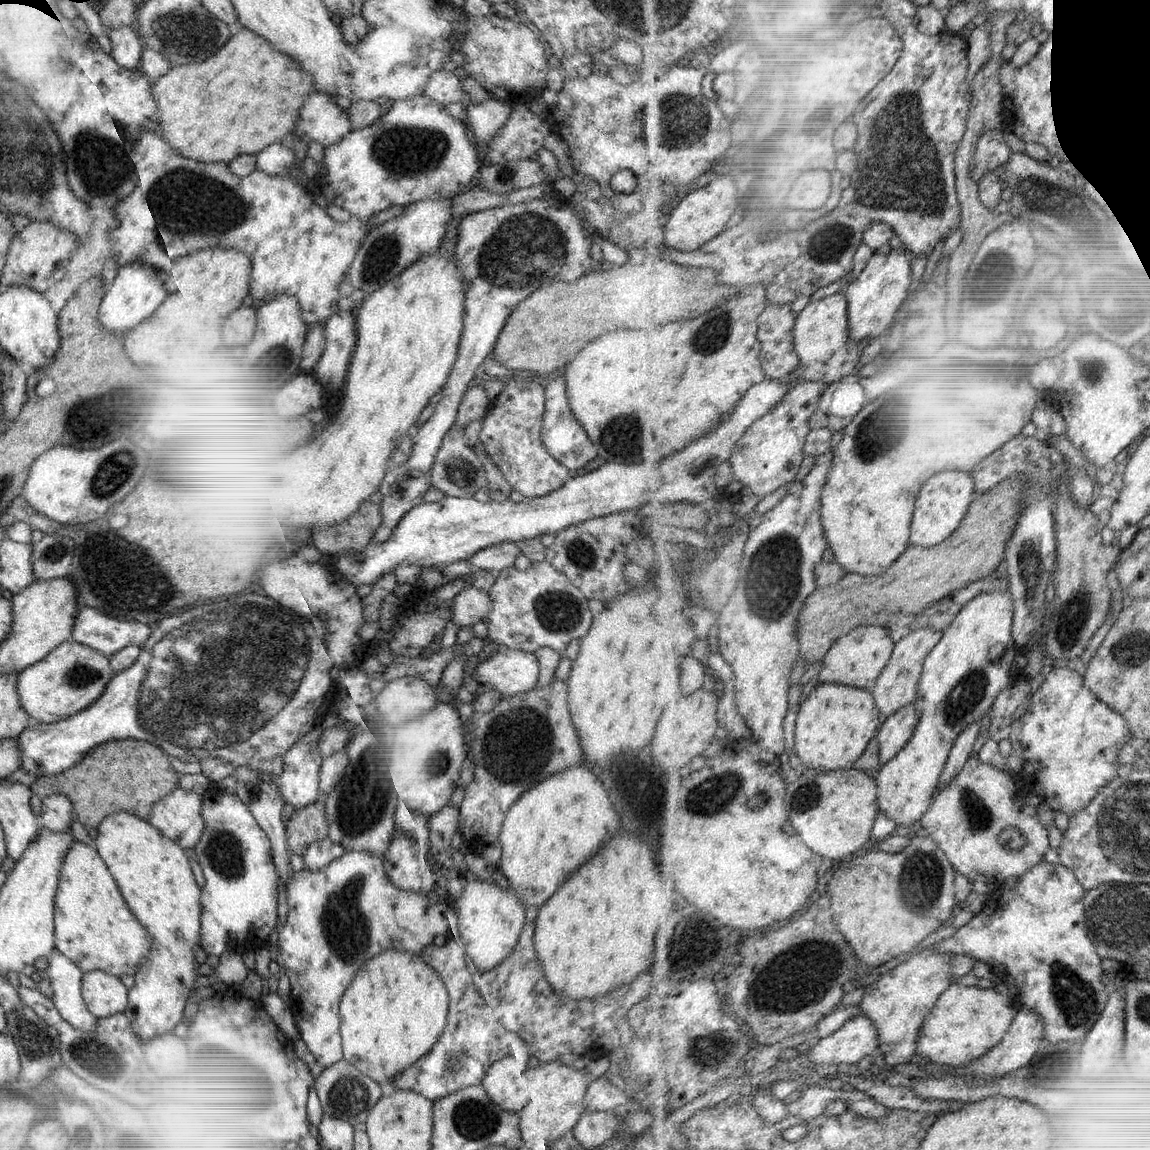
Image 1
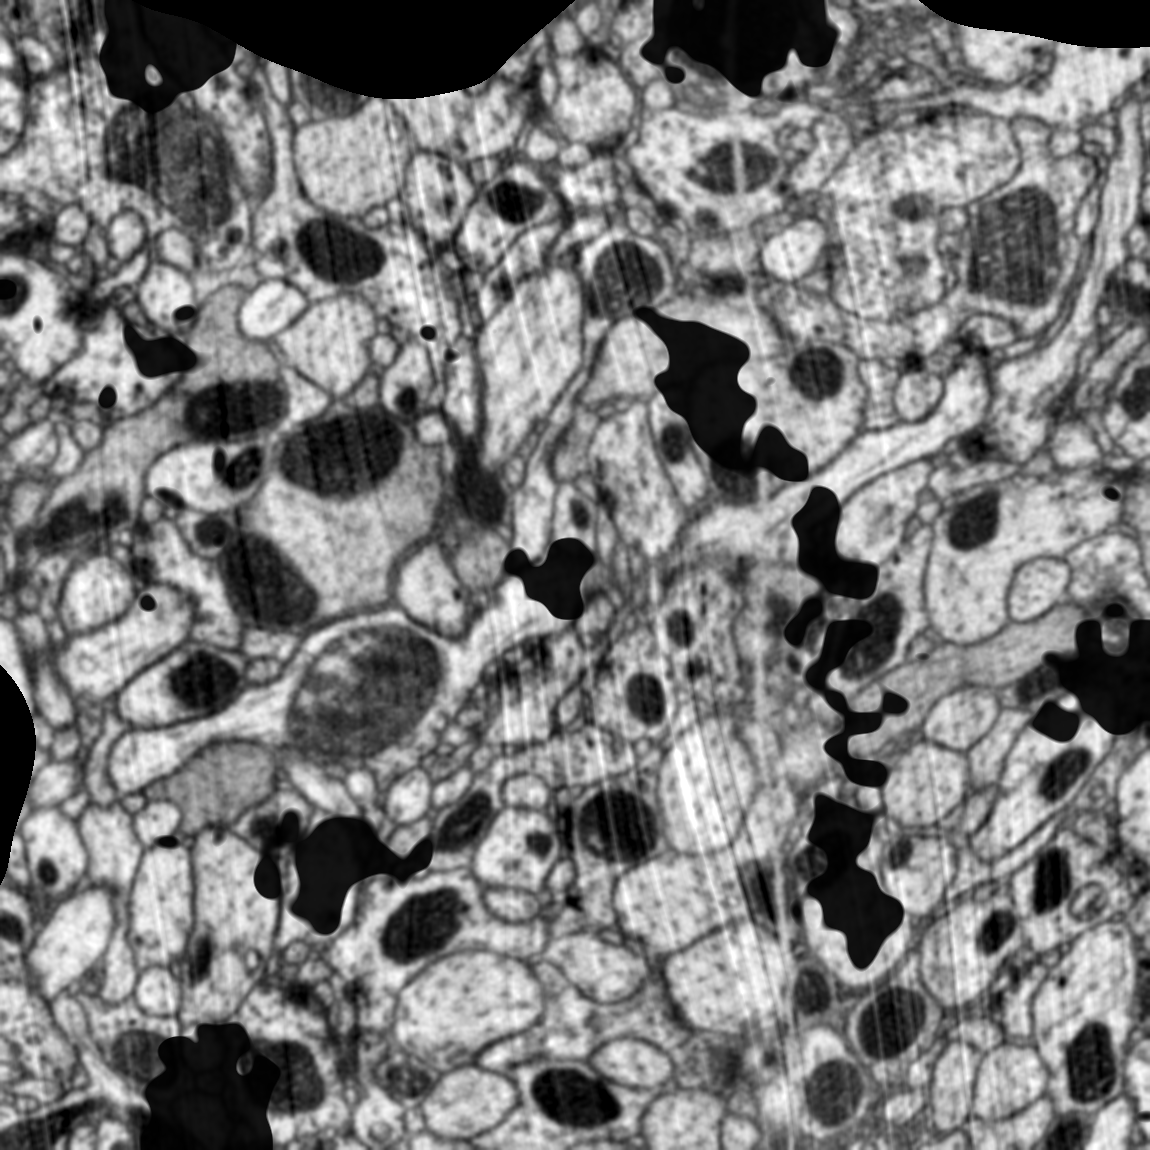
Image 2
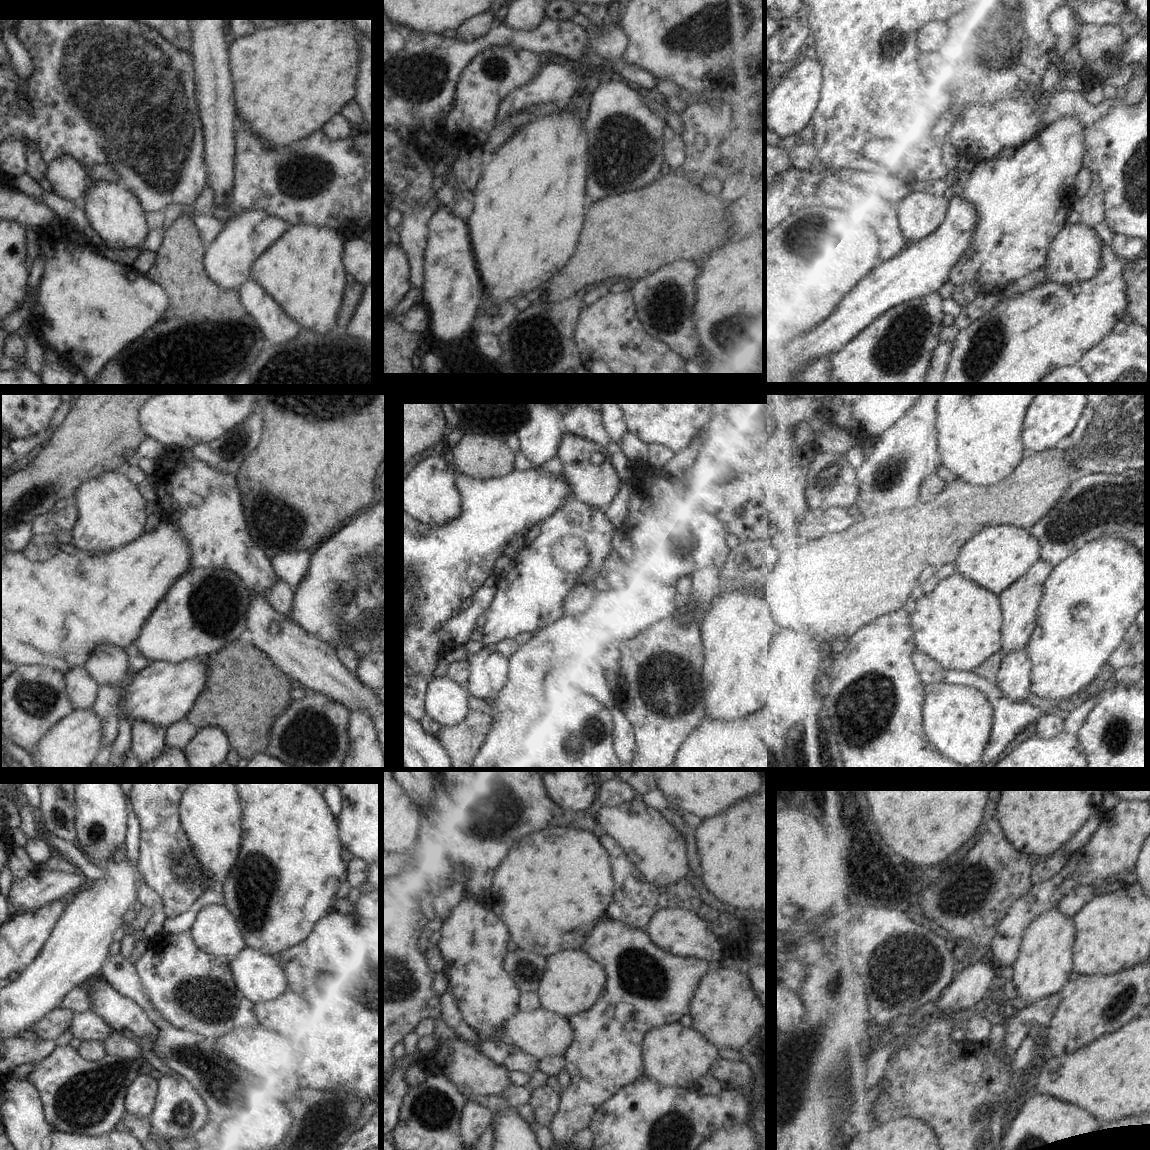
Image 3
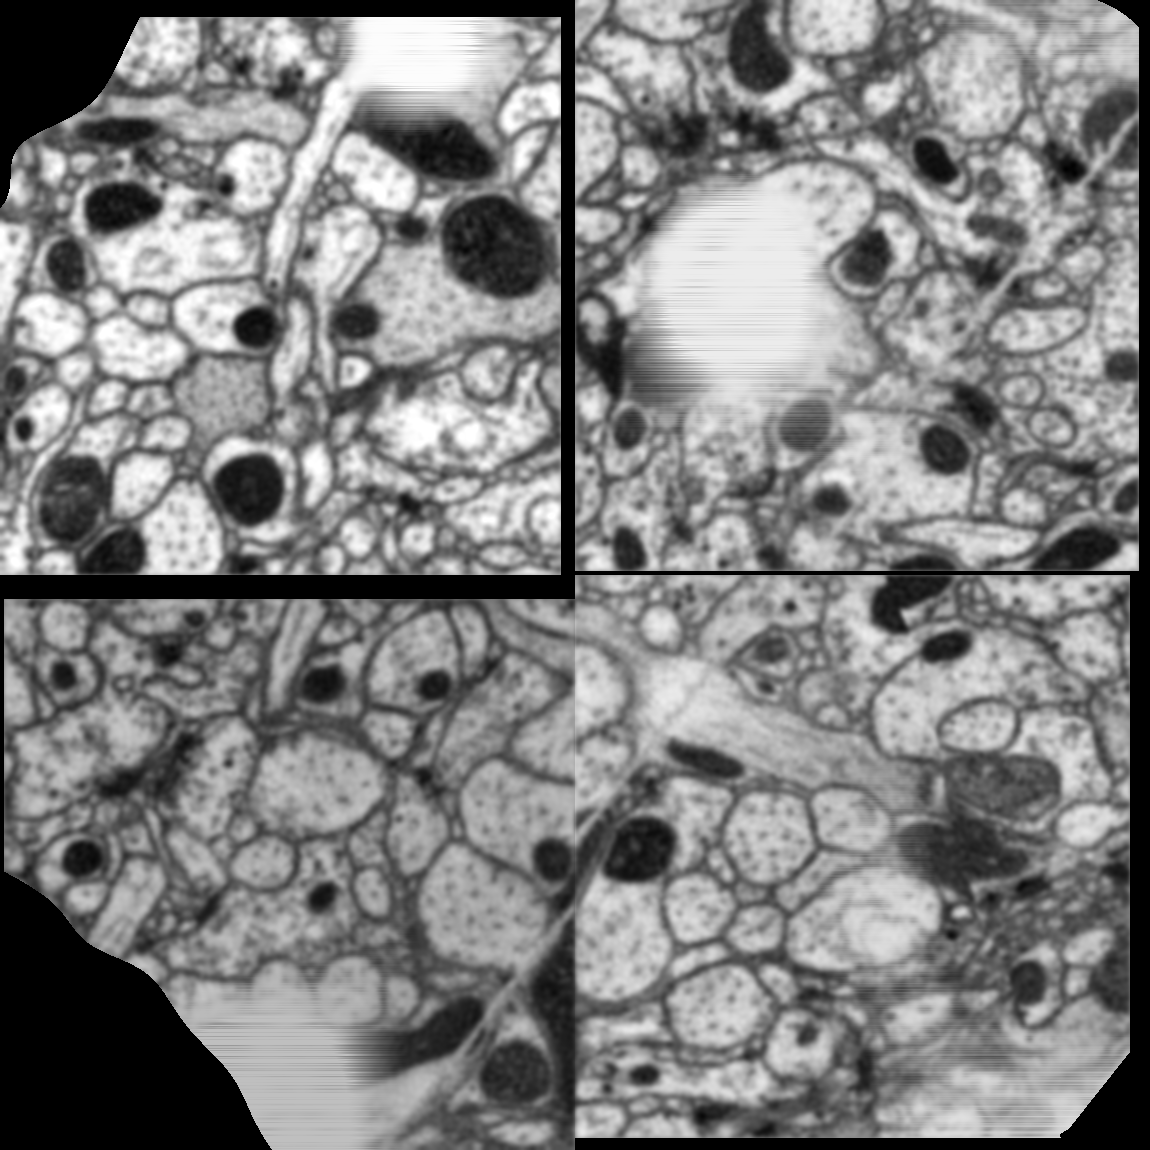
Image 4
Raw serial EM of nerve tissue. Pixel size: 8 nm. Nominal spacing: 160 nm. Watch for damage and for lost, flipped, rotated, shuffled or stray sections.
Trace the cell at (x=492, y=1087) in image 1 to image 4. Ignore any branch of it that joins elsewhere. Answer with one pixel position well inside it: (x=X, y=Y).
(x=371, y=892)

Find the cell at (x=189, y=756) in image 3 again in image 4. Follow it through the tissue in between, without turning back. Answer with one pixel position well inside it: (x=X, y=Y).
(x=167, y=433)

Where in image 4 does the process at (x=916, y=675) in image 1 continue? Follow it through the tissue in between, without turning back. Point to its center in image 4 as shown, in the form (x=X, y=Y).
(x=793, y=896)

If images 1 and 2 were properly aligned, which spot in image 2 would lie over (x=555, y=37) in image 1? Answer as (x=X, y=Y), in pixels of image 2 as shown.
(x=640, y=85)

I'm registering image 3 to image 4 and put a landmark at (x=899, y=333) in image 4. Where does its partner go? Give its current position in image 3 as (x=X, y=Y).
(x=699, y=178)

